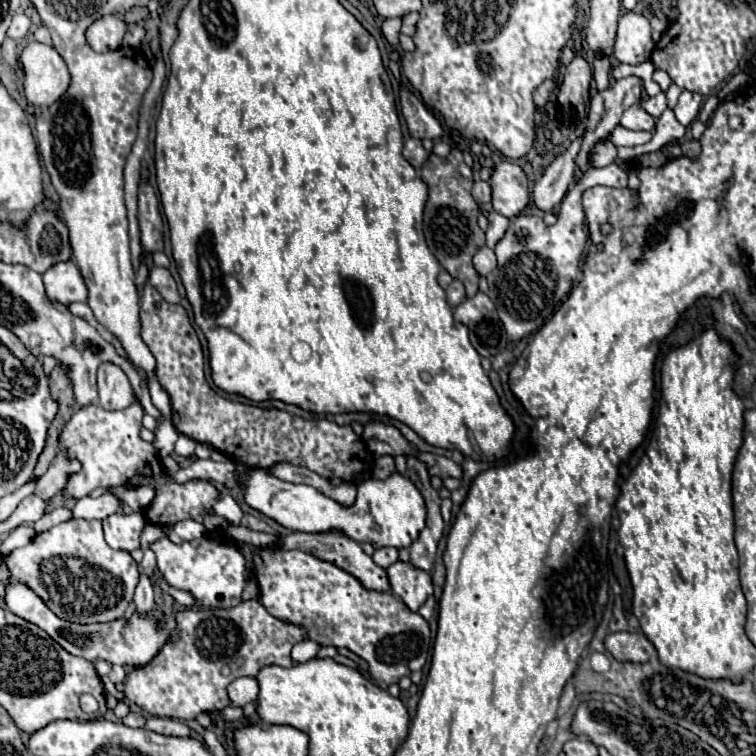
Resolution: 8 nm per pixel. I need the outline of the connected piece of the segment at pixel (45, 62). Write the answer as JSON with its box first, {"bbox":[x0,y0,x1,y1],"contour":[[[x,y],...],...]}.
{"bbox":[19,41,71,107],"contour":[[[39,41],[27,43],[19,55],[19,63],[25,73],[23,89],[29,103],[49,107],[67,91],[71,77],[51,45]]]}

